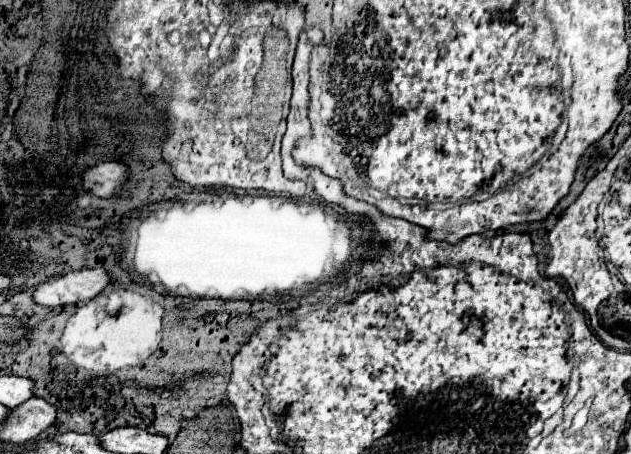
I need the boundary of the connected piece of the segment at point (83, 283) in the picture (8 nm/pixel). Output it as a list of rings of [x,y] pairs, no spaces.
[[[85,268],[77,272],[69,272],[65,276],[43,282],[35,290],[35,302],[43,306],[61,306],[75,304],[81,300],[91,300],[105,286],[111,286],[113,278],[103,268]]]

